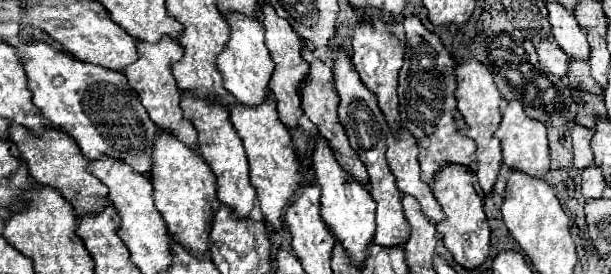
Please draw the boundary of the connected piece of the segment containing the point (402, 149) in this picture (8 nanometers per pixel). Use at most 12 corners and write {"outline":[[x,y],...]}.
{"outline":[[407,130],[389,134],[387,162],[399,192],[413,196],[431,224],[445,220],[421,180],[417,144]]}

